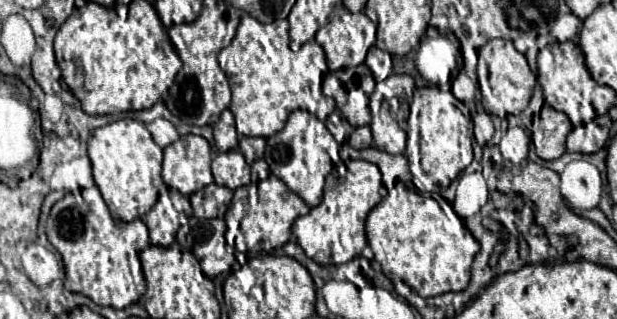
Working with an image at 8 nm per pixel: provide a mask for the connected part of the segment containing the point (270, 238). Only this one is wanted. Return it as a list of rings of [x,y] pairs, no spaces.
[[[269,175],[265,181],[252,182],[249,186],[242,187],[251,187],[249,189],[249,195],[251,195],[249,201],[253,203],[253,207],[251,207],[251,213],[247,213],[241,219],[241,229],[239,229],[241,235],[231,235],[229,233],[229,225],[225,221],[227,244],[230,245],[230,241],[232,240],[231,245],[235,250],[243,253],[249,251],[251,253],[261,253],[261,251],[269,253],[269,251],[273,251],[277,247],[283,247],[289,241],[289,237],[291,237],[291,225],[293,225],[293,221],[297,217],[309,213],[309,207],[305,205],[305,201],[299,195],[295,195],[293,191],[289,191],[289,187],[281,179],[277,179],[275,175]]]

